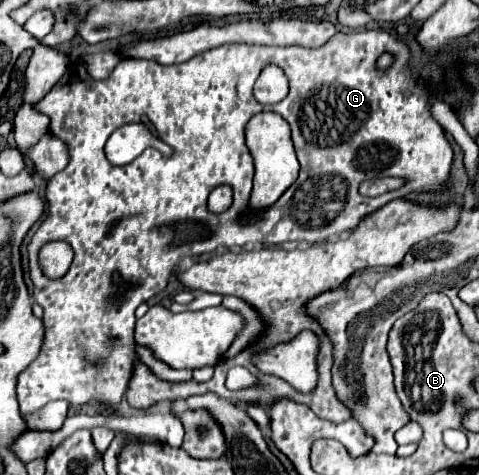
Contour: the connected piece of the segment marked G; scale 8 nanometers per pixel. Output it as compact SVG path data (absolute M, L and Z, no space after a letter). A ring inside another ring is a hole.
M359 31L359 33L337 33L333 39L329 39L325 45L317 47L317 49L307 49L307 47L263 47L263 45L247 45L247 43L231 43L231 45L221 45L221 47L215 47L211 51L205 51L197 57L193 57L191 61L187 63L181 63L181 65L169 65L169 67L163 67L155 61L137 61L137 59L121 59L117 63L117 67L113 69L113 73L107 77L107 79L93 79L87 71L87 67L83 63L71 63L65 71L65 75L59 79L59 83L55 83L55 87L41 99L33 105L35 111L43 113L43 115L49 115L51 119L51 125L49 125L49 133L57 139L61 139L67 149L69 149L69 163L67 167L57 175L53 177L49 183L47 183L47 189L45 189L45 199L47 199L47 213L45 213L45 219L41 221L39 229L35 231L35 235L31 237L31 243L27 245L27 255L29 255L29 273L31 273L31 281L33 281L33 299L37 305L43 307L43 327L45 327L45 337L43 337L43 347L37 355L37 359L25 369L19 373L19 379L17 379L17 401L19 401L19 409L21 413L31 413L31 411L37 411L41 409L45 403L49 401L55 401L55 399L65 399L69 403L89 403L89 401L99 401L103 405L117 405L119 401L123 399L125 395L125 389L127 389L127 381L129 381L129 375L131 375L131 369L133 369L133 359L135 359L135 339L134 330L136 324L135 311L141 303L145 303L147 299L151 299L155 293L163 291L167 287L167 279L169 279L169 273L171 269L187 255L203 255L203 253L211 253L215 251L219 245L225 245L225 247L235 247L235 245L245 245L245 243L269 243L269 245L279 245L283 241L309 241L309 243L315 243L315 241L325 241L329 239L331 235L339 235L339 233L345 233L345 231L351 231L357 227L357 223L367 215L367 213L373 213L377 211L379 207L383 207L385 203L393 201L393 199L399 199L399 197L405 197L407 193L431 193L431 191L439 191L443 189L443 185L449 181L449 171L451 171L451 163L453 163L453 151L451 151L451 145L447 143L445 135L443 135L443 129L441 125L431 117L429 113L429 95L431 97L441 98L433 88L436 84L436 72L444 72L446 68L440 64L428 63L426 66L410 68L407 67L407 61L409 61L409 49L407 45L397 39L397 37L391 37L387 31ZM383 53L389 53L393 55L393 63L391 67L387 69L379 69L377 67L377 59L383 55ZM267 65L277 65L281 67L285 73L287 73L287 79L289 79L289 95L275 103L275 105L261 105L255 101L253 97L253 83L255 79L259 77L259 73L267 67ZM261 111L273 111L273 113L279 113L291 127L291 139L293 139L293 145L295 145L295 151L297 151L297 157L299 157L299 163L301 163L301 173L295 181L295 185L291 185L283 195L281 199L261 211L259 215L255 215L253 219L245 221L243 223L243 207L247 203L247 195L251 191L251 177L253 177L253 159L249 155L249 151L245 149L245 123L261 113ZM143 117L155 127L155 131L159 133L159 139L165 141L167 145L173 147L173 157L165 159L165 157L152 147L148 147L137 157L134 161L131 161L128 165L123 167L115 167L107 161L105 153L103 153L103 147L105 147L105 141L109 139L109 135L122 125L128 123L141 123ZM367 177L405 177L407 179L407 187L401 187L397 191L391 191L391 193L385 193L385 195L379 195L379 197L363 197L359 195L357 187L363 179ZM219 185L231 185L233 187L233 205L227 213L223 215L211 215L207 211L207 197L209 193L219 187ZM51 239L63 239L67 241L73 251L75 251L75 257L73 257L73 263L71 263L71 269L69 273L59 279L59 281L51 281L47 277L41 275L41 269L37 265L37 251L41 245L45 245L47 241Z

